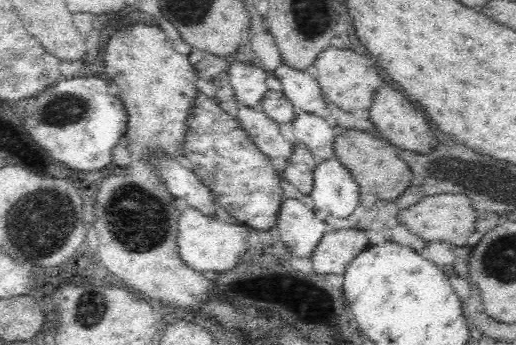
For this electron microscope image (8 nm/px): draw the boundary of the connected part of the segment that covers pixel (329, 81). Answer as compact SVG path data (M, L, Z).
M333 44L329 45L316 56L312 70L320 89L323 91L324 101L333 102L342 110L350 113L368 111L371 102L373 102L374 92L383 84L373 60L352 50L350 46L341 48Z

